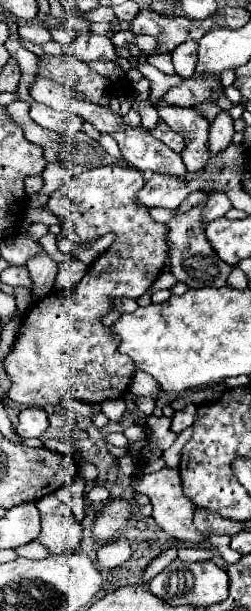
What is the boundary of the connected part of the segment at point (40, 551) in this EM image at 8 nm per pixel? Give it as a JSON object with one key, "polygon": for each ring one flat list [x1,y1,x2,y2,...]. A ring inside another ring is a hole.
{"polygon":[[30,541,30,543,22,545,22,547,18,547,16,553,20,557,28,557,28,559,36,559,36,557,38,559,44,559,44,557,50,555,48,549,44,545,40,545,40,541]]}

